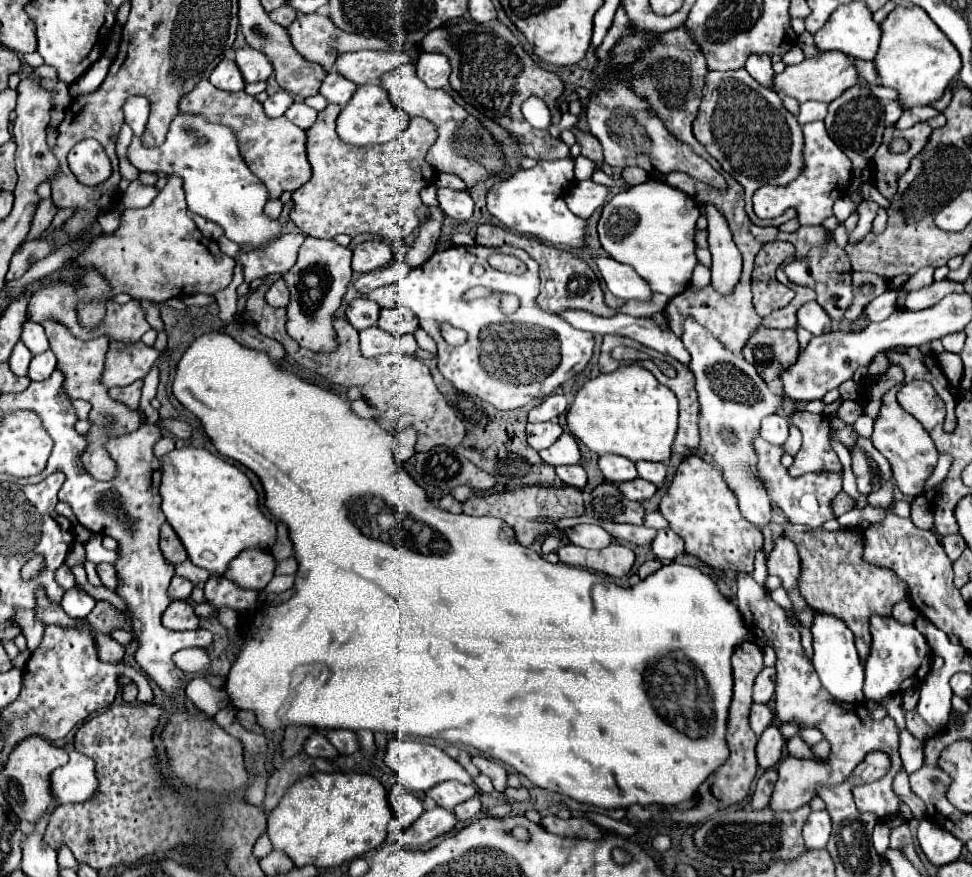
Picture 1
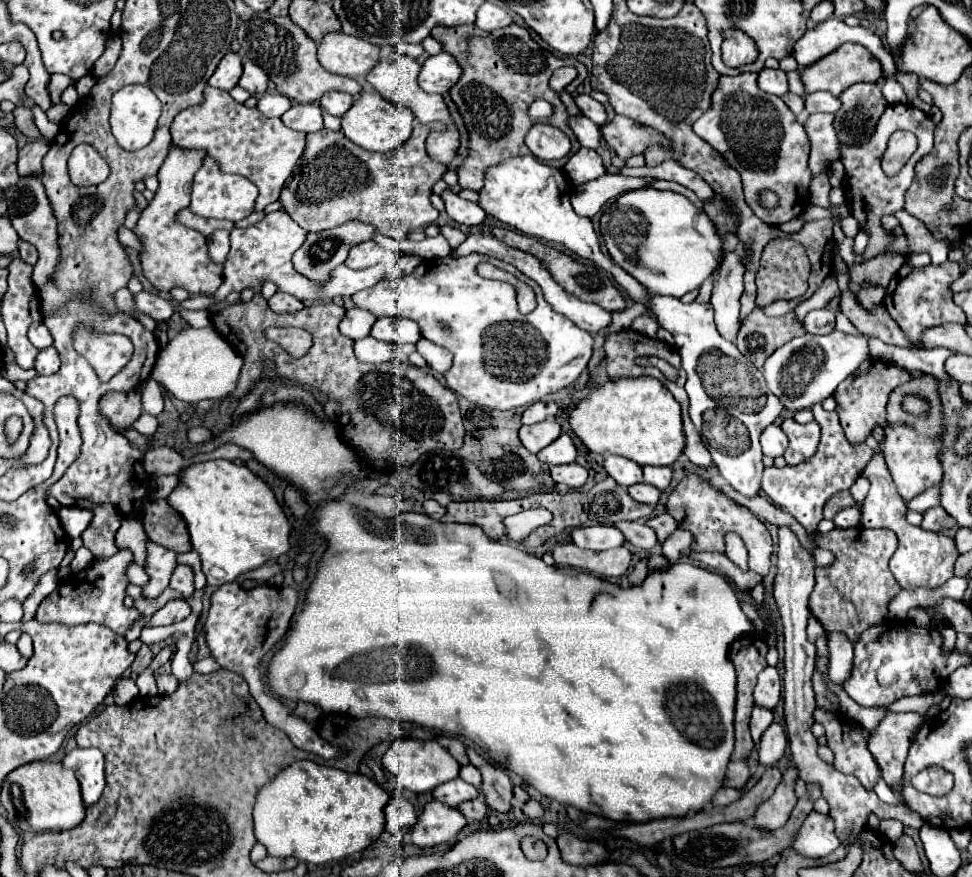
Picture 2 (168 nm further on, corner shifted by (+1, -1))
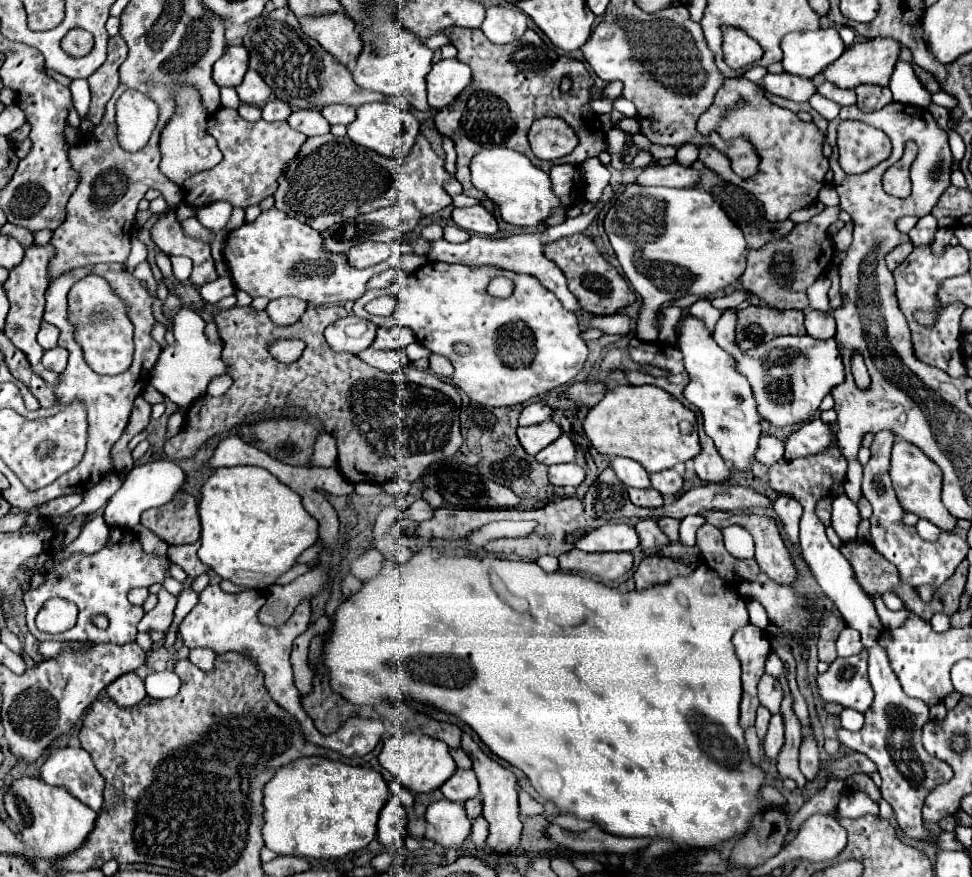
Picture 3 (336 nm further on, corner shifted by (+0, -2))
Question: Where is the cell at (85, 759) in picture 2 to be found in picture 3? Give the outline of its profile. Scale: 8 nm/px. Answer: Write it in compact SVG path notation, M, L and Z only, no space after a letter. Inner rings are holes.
M56 748L40 768L40 778L50 786L62 786L94 812L102 810L104 778L84 748Z

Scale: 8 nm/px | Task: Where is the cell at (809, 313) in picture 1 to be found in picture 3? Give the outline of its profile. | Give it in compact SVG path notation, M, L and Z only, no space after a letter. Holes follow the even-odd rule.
M808 310L806 312L806 330L810 336L826 340L836 334L836 322L830 316L830 312L820 312L820 310Z

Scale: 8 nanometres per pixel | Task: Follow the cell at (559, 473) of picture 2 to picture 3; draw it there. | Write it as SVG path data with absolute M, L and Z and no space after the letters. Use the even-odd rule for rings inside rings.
M568 462L568 464L556 464L548 468L548 478L554 486L572 486L578 488L584 480L586 472L584 468L580 468L576 462Z

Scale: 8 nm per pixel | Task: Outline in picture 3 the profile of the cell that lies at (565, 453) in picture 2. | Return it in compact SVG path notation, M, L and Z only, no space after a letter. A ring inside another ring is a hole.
M562 434L558 440L554 440L554 444L550 444L550 448L544 448L542 452L538 452L536 460L546 466L574 462L574 444L566 434Z

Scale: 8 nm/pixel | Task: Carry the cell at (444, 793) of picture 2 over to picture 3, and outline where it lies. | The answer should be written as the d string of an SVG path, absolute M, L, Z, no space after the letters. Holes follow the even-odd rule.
M456 770L444 784L442 784L442 794L448 800L454 802L466 802L474 796L478 796L478 780L472 770Z

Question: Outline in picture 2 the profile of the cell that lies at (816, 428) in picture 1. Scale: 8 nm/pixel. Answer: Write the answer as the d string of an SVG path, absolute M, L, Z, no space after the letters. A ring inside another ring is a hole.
M787 417L781 423L781 429L789 437L789 447L783 453L783 457L789 465L799 465L805 459L811 459L815 455L817 445L819 445L819 425L817 425L817 421L809 421L809 423L801 425L795 419Z

